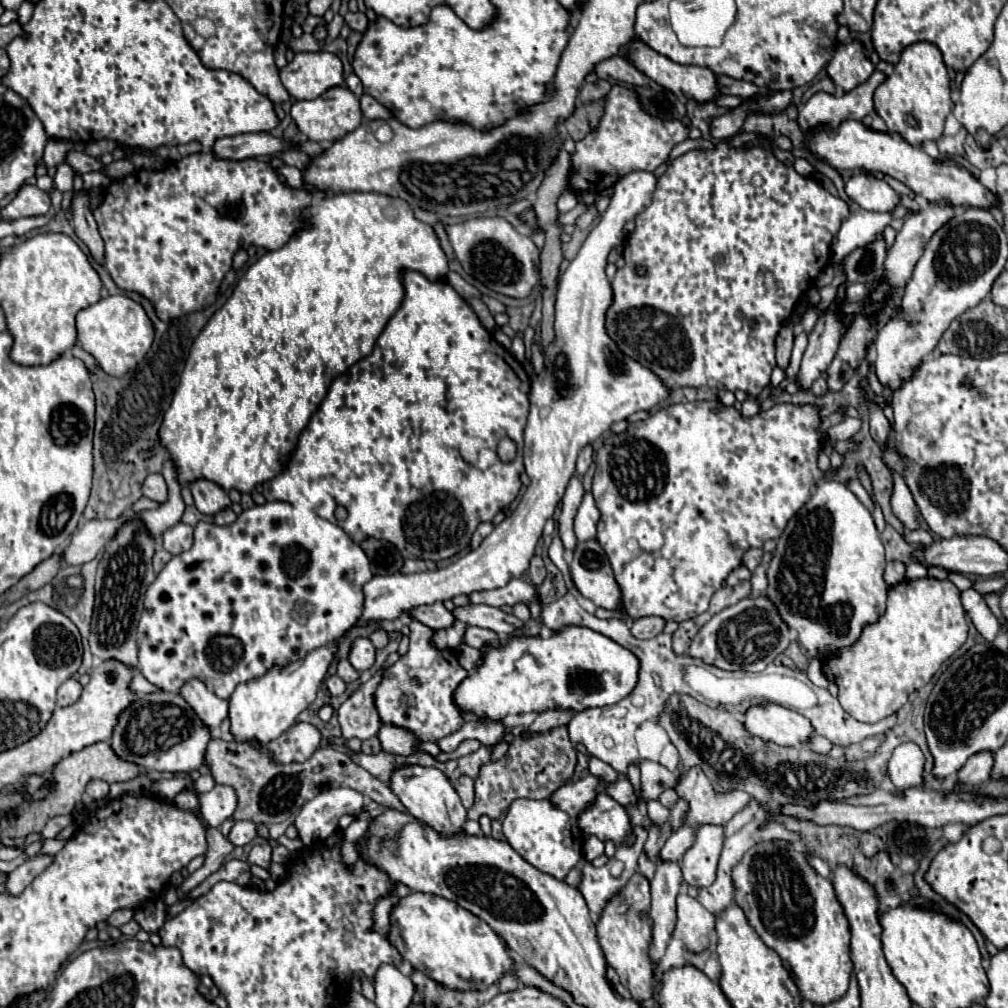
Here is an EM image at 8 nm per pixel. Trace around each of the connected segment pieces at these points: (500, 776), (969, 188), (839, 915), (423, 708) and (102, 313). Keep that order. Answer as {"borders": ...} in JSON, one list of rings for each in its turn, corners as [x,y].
{"borders":[[[[557,727],[547,735],[533,735],[531,739],[515,737],[509,751],[497,759],[489,761],[479,769],[479,777],[475,779],[475,803],[467,809],[467,819],[479,819],[481,815],[489,815],[497,819],[513,799],[519,797],[537,797],[547,799],[549,791],[567,783],[575,771],[577,751],[569,741],[565,727]]],[[[845,121],[837,129],[819,129],[817,133],[807,133],[807,147],[811,149],[811,153],[821,155],[835,169],[867,169],[887,173],[931,203],[951,207],[967,205],[987,211],[997,205],[995,193],[983,187],[979,179],[973,177],[963,165],[955,163],[953,159],[933,159],[919,147],[909,145],[899,133],[877,133],[865,127],[861,121]]],[[[783,839],[755,843],[733,867],[731,877],[735,887],[735,903],[743,909],[747,923],[757,931],[761,941],[781,957],[785,969],[799,987],[803,999],[811,1003],[831,1003],[833,999],[845,995],[849,987],[849,975],[853,971],[849,959],[851,933],[849,921],[843,913],[843,907],[837,899],[831,879],[817,875],[817,871],[807,863],[807,855],[797,851],[793,843]]],[[[411,621],[411,645],[407,655],[403,655],[395,665],[383,671],[383,679],[375,689],[375,709],[381,717],[381,723],[403,727],[415,733],[423,741],[437,741],[463,725],[461,715],[457,715],[457,707],[453,707],[453,687],[465,679],[467,671],[463,671],[449,651],[439,651],[431,645],[433,631],[423,623]]],[[[125,295],[105,297],[77,313],[77,341],[95,357],[107,375],[121,377],[145,357],[145,351],[149,351],[153,343],[153,325],[143,307],[133,299]]]]}

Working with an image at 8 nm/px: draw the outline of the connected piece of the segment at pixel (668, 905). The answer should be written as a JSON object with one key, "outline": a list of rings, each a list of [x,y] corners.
{"outline":[[[657,857],[655,865],[655,877],[651,879],[651,915],[655,921],[651,959],[659,963],[665,953],[665,945],[673,933],[675,899],[683,879],[677,861],[663,861],[661,857]]]}

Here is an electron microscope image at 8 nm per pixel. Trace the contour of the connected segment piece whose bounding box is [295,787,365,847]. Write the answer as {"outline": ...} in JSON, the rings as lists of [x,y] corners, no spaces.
{"outline":[[[349,787],[323,791],[321,795],[305,803],[301,813],[297,815],[295,827],[299,831],[299,839],[307,847],[315,847],[335,831],[341,815],[361,811],[363,803],[363,795]]]}

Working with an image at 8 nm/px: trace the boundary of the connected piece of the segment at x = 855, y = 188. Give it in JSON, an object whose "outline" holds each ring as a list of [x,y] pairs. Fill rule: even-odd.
{"outline":[[[851,175],[845,181],[845,191],[865,211],[893,211],[901,203],[901,197],[883,179],[873,175]]]}

